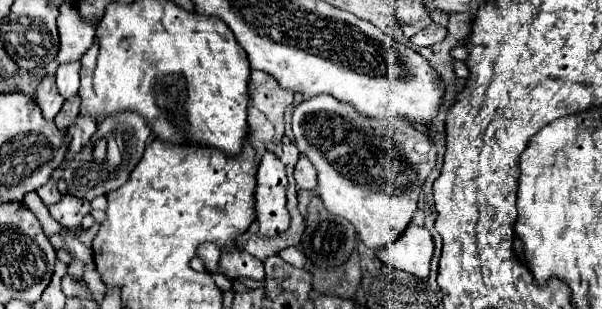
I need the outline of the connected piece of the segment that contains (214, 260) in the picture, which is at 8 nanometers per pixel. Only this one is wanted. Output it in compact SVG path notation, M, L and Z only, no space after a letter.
M204 243L204 245L200 245L198 247L198 257L204 259L208 271L221 274L222 270L219 267L220 250L215 244Z

